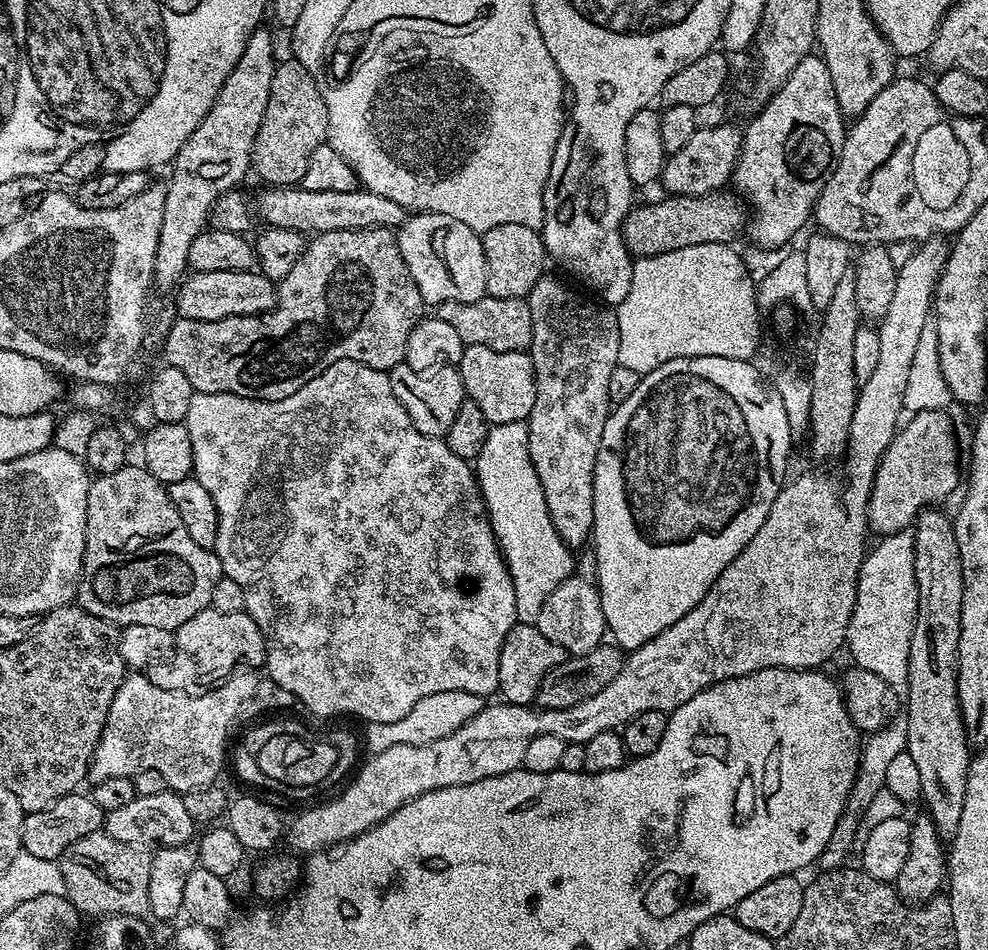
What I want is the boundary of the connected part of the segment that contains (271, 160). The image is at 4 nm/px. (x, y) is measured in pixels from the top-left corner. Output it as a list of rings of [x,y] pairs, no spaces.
[[[294,58],[277,63],[276,73],[270,82],[270,98],[266,102],[266,114],[262,118],[262,126],[258,126],[258,134],[252,147],[253,173],[257,172],[268,186],[296,186],[301,183],[306,174],[306,166],[310,166],[310,154],[318,150],[320,144],[328,138],[328,101],[325,93],[320,93],[316,85],[317,77],[308,72]]]

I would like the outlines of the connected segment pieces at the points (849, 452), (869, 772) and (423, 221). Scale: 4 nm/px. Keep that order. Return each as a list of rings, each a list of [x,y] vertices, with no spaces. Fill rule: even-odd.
[[[933,238],[931,240],[923,241],[908,257],[905,258],[896,270],[896,281],[894,282],[894,299],[890,301],[890,310],[886,310],[883,320],[878,324],[878,342],[880,344],[880,356],[876,364],[875,370],[870,373],[870,382],[859,385],[856,393],[856,405],[854,406],[854,418],[850,418],[850,430],[848,431],[848,447],[845,448],[842,457],[844,463],[844,485],[839,488],[832,480],[827,480],[824,476],[800,476],[797,480],[789,479],[781,488],[778,498],[774,498],[774,506],[770,506],[770,514],[766,514],[766,522],[762,522],[762,526],[758,526],[758,534],[754,534],[754,538],[750,538],[750,542],[742,550],[742,554],[738,554],[738,558],[734,558],[734,562],[730,562],[730,566],[726,566],[726,570],[722,570],[722,574],[714,582],[711,590],[702,598],[702,602],[698,602],[698,606],[694,606],[694,610],[690,610],[682,618],[678,618],[678,622],[674,622],[674,626],[666,626],[666,630],[662,630],[662,634],[658,634],[650,642],[646,642],[640,648],[629,651],[627,653],[622,670],[618,670],[617,676],[611,682],[602,686],[602,690],[598,690],[598,694],[592,695],[591,698],[585,698],[583,702],[577,702],[574,706],[566,706],[565,708],[538,708],[526,704],[509,704],[507,702],[499,702],[500,704],[492,704],[492,702],[485,703],[483,710],[474,718],[470,718],[470,722],[463,724],[458,730],[454,730],[454,734],[446,734],[446,738],[438,738],[438,742],[426,742],[422,746],[410,746],[409,744],[392,744],[390,750],[382,750],[381,752],[369,755],[368,761],[364,765],[359,765],[360,773],[356,777],[353,775],[347,781],[345,790],[341,796],[333,798],[329,804],[320,804],[317,808],[308,808],[296,821],[292,824],[286,832],[286,840],[289,840],[294,847],[297,848],[297,853],[311,854],[320,851],[321,848],[331,848],[333,844],[339,844],[342,840],[353,840],[358,834],[362,834],[366,830],[370,830],[376,824],[381,824],[390,814],[394,814],[394,810],[398,810],[406,802],[410,802],[414,798],[418,798],[423,792],[430,790],[442,790],[446,786],[462,786],[470,782],[478,782],[482,778],[494,778],[498,774],[506,774],[507,772],[517,771],[523,765],[526,758],[526,750],[530,747],[530,742],[534,742],[534,738],[542,738],[542,734],[554,734],[554,738],[562,738],[565,744],[583,744],[588,740],[594,738],[596,734],[602,731],[617,731],[623,729],[625,724],[629,724],[638,714],[646,714],[646,710],[658,710],[659,712],[671,713],[678,706],[682,706],[682,702],[690,702],[690,698],[694,698],[694,694],[698,694],[703,688],[711,688],[718,680],[729,680],[735,676],[749,676],[751,672],[758,670],[766,670],[767,668],[799,668],[801,670],[816,670],[835,654],[836,651],[845,647],[848,639],[848,627],[850,626],[850,618],[854,610],[854,602],[856,601],[856,583],[858,582],[858,574],[860,567],[866,555],[866,547],[864,548],[864,539],[870,536],[870,529],[867,520],[867,506],[870,502],[872,480],[875,477],[875,471],[878,470],[879,460],[883,456],[883,452],[891,444],[891,440],[896,436],[898,425],[901,423],[900,412],[905,411],[904,395],[906,394],[906,382],[910,379],[910,366],[914,363],[914,353],[918,350],[918,342],[923,340],[926,335],[926,329],[930,324],[930,313],[934,308],[934,297],[936,295],[936,283],[940,280],[940,275],[944,269],[944,263],[948,260],[947,243],[940,238]]]
[[[904,718],[893,719],[887,728],[879,728],[863,741],[860,749],[860,764],[856,767],[856,778],[852,783],[844,814],[840,816],[835,830],[831,834],[830,842],[827,843],[826,850],[822,852],[816,863],[821,871],[832,871],[845,865],[848,850],[852,846],[854,848],[857,843],[867,806],[873,801],[873,797],[877,795],[878,791],[885,788],[886,770],[889,769],[889,763],[905,750],[906,719]]]
[[[418,212],[409,215],[396,232],[396,245],[422,294],[425,305],[442,302],[478,302],[486,294],[486,254],[482,250],[481,233],[466,222],[450,218],[450,214]]]

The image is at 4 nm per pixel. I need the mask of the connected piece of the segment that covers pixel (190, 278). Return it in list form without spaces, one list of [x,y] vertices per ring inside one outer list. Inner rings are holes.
[[[210,270],[185,275],[175,289],[179,319],[198,322],[218,322],[235,316],[260,316],[276,304],[278,288],[259,270]]]

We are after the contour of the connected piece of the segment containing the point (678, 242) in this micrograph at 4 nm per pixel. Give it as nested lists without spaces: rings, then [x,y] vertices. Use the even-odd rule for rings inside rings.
[[[717,190],[710,194],[698,194],[697,196],[665,195],[665,200],[656,200],[653,204],[637,203],[628,212],[624,219],[624,241],[628,251],[633,257],[652,256],[648,258],[662,258],[670,250],[682,250],[682,246],[698,246],[703,249],[707,244],[715,246],[722,243],[733,243],[734,238],[743,230],[748,222],[748,208],[745,201],[733,191]]]

